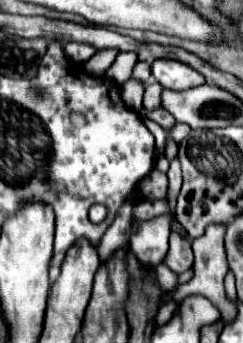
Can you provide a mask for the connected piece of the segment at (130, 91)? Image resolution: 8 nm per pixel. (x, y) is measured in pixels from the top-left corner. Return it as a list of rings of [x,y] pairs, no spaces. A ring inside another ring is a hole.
[[[130,78],[119,87],[122,100],[128,108],[132,110],[140,110],[142,108],[142,96],[144,96],[144,82]]]

